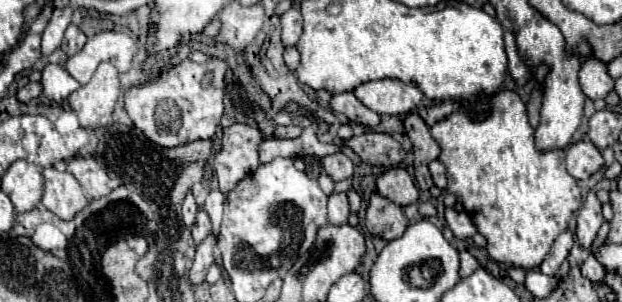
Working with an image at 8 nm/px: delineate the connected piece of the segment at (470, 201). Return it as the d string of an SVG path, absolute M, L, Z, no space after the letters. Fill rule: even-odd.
M501 89L489 97L479 97L469 109L453 111L445 119L437 121L431 127L431 135L441 147L439 161L447 169L447 191L457 195L477 231L487 239L489 255L499 263L515 265L525 271L539 267L557 235L567 229L569 219L579 209L581 191L577 181L565 169L565 153L561 149L537 153L533 127L527 119L521 97L507 89ZM481 113L485 117L477 119Z

